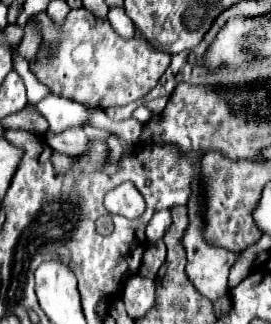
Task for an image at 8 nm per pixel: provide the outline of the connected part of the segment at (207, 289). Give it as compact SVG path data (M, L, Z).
M199 181L193 183L193 197L189 201L189 229L185 231L183 237L183 245L187 249L187 261L189 261L189 281L193 283L193 287L207 297L209 301L217 301L223 295L227 295L227 275L229 275L229 267L233 265L233 261L237 261L237 253L225 253L225 249L213 249L211 245L205 245L205 241L201 241L201 187Z

